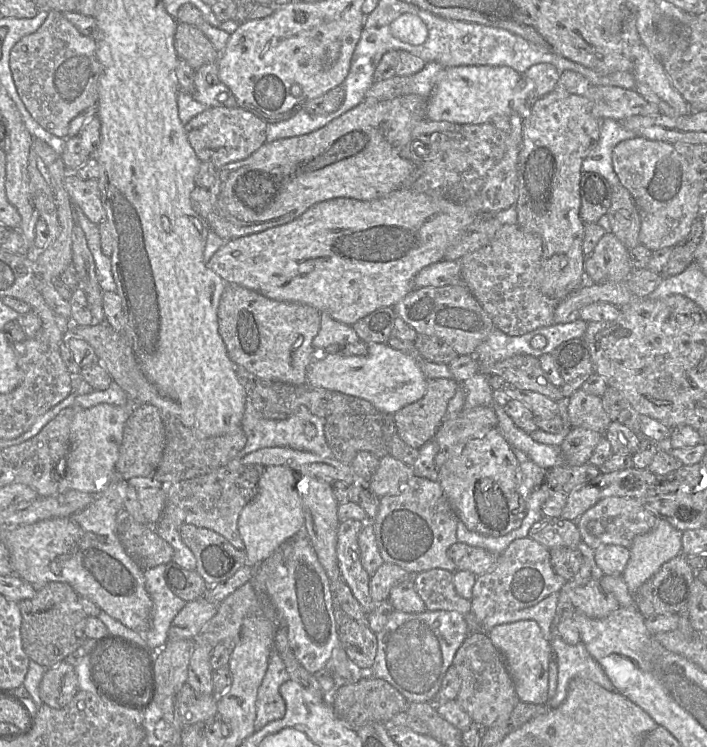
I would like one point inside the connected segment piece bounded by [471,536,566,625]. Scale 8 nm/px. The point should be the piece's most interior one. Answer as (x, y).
(522, 576)

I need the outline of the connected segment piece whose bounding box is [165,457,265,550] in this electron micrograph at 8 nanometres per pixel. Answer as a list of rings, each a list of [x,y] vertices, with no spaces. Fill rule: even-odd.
[[[236,457],[210,473],[166,486],[167,502],[183,510],[184,524],[210,529],[226,538],[236,549],[245,550],[238,531],[238,519],[243,508],[257,494],[264,469],[262,465],[242,464]]]

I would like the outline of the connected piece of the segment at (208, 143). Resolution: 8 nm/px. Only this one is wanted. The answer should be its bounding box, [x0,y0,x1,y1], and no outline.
[184,107,267,169]

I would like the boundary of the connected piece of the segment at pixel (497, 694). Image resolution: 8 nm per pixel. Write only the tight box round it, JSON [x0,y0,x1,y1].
[452,633,520,729]

